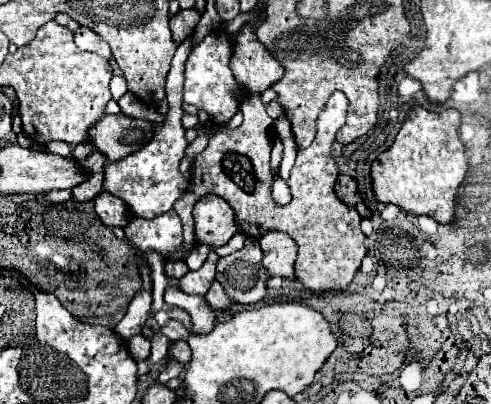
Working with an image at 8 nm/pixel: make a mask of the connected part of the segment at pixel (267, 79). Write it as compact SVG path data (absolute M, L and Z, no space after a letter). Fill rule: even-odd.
M243 26L235 40L231 70L247 92L263 94L269 86L283 78L285 68L257 40L253 26Z

